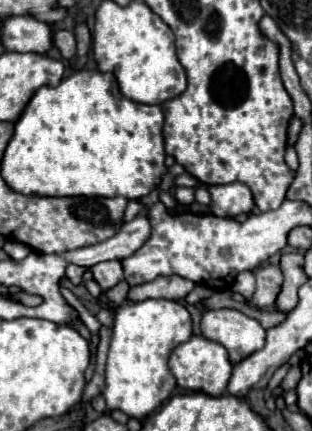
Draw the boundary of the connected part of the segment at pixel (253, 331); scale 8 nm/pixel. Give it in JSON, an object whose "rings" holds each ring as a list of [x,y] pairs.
{"rings":[[[228,308],[204,312],[200,326],[204,338],[214,340],[228,350],[232,364],[238,364],[260,350],[266,338],[266,330],[258,320]]]}

